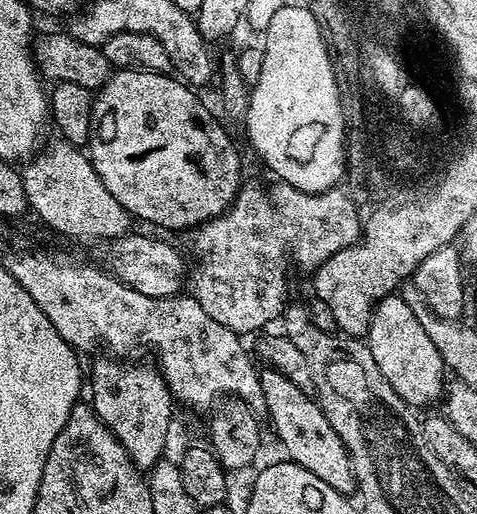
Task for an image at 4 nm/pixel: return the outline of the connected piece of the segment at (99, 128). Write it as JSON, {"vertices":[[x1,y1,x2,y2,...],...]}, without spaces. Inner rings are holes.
{"vertices":[[113,71,105,84,95,93,92,101,92,134,88,138,86,148,90,153,90,159,98,178,102,178,102,186,106,186,106,190,110,190,110,194,114,194,114,198,118,198,118,202,128,211,129,216,137,221,149,220,150,223,157,224,160,228,191,230,197,224,205,224,206,221,228,211,232,199,236,196,242,183,240,156,236,153,235,146,228,144,227,130,216,121,215,114,192,93,195,91,187,83,181,82,179,79,171,80,172,78,171,75,163,72]]}

